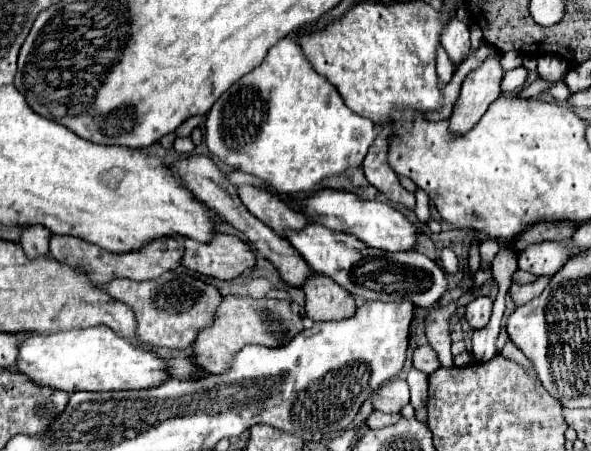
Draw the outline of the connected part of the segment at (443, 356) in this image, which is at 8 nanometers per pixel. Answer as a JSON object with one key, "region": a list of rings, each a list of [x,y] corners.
{"region":[[[492,277],[480,290],[473,289],[471,292],[465,292],[456,302],[451,302],[445,307],[437,307],[431,313],[427,313],[427,317],[425,317],[425,335],[429,339],[429,345],[437,351],[441,367],[451,367],[453,365],[451,337],[449,337],[449,319],[451,319],[451,315],[455,313],[455,309],[465,307],[475,298],[488,295],[494,283],[496,282]]]}

